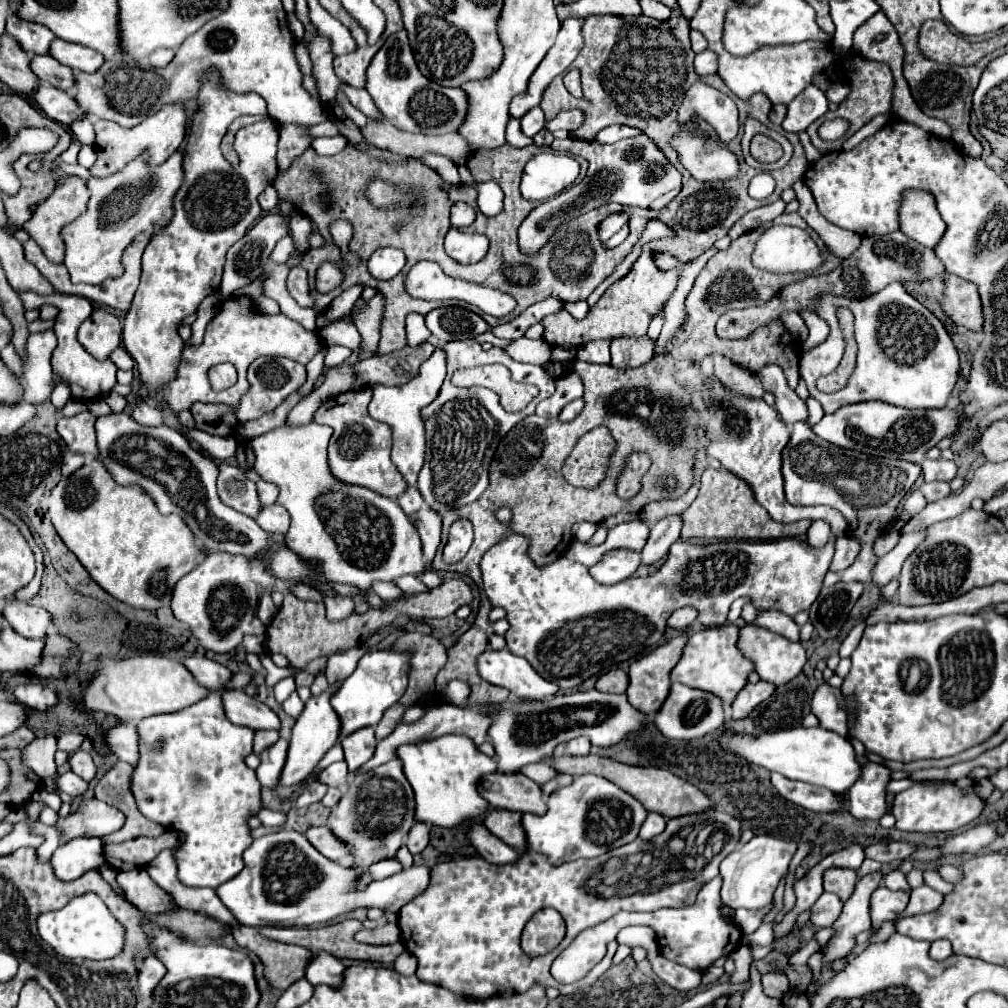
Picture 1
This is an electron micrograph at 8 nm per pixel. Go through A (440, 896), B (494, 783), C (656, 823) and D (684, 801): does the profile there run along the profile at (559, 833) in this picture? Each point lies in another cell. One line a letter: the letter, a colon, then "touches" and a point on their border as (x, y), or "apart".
A: touches (565, 862)
B: touches (538, 814)
C: touches (642, 823)
D: touches (616, 786)

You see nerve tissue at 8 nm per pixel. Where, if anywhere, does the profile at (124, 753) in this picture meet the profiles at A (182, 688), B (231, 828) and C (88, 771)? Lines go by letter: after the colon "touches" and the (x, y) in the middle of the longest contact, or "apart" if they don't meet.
A: touches (129, 721)
B: touches (139, 744)
C: apart

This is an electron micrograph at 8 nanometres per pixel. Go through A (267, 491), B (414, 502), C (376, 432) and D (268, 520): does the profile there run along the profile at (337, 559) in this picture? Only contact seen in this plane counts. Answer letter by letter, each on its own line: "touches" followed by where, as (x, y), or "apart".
A: touches (274, 484)
B: touches (402, 508)
C: touches (337, 476)
D: touches (288, 514)

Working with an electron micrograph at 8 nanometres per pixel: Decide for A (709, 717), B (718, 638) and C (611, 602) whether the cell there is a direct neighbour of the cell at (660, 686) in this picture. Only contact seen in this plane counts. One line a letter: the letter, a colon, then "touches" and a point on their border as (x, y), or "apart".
A: touches (664, 701)
B: touches (678, 659)
C: touches (644, 653)

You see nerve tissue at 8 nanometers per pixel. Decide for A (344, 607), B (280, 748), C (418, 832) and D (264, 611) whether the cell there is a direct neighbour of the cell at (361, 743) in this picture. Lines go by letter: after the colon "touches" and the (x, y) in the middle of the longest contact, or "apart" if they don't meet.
A: apart
B: apart
C: apart
D: apart

